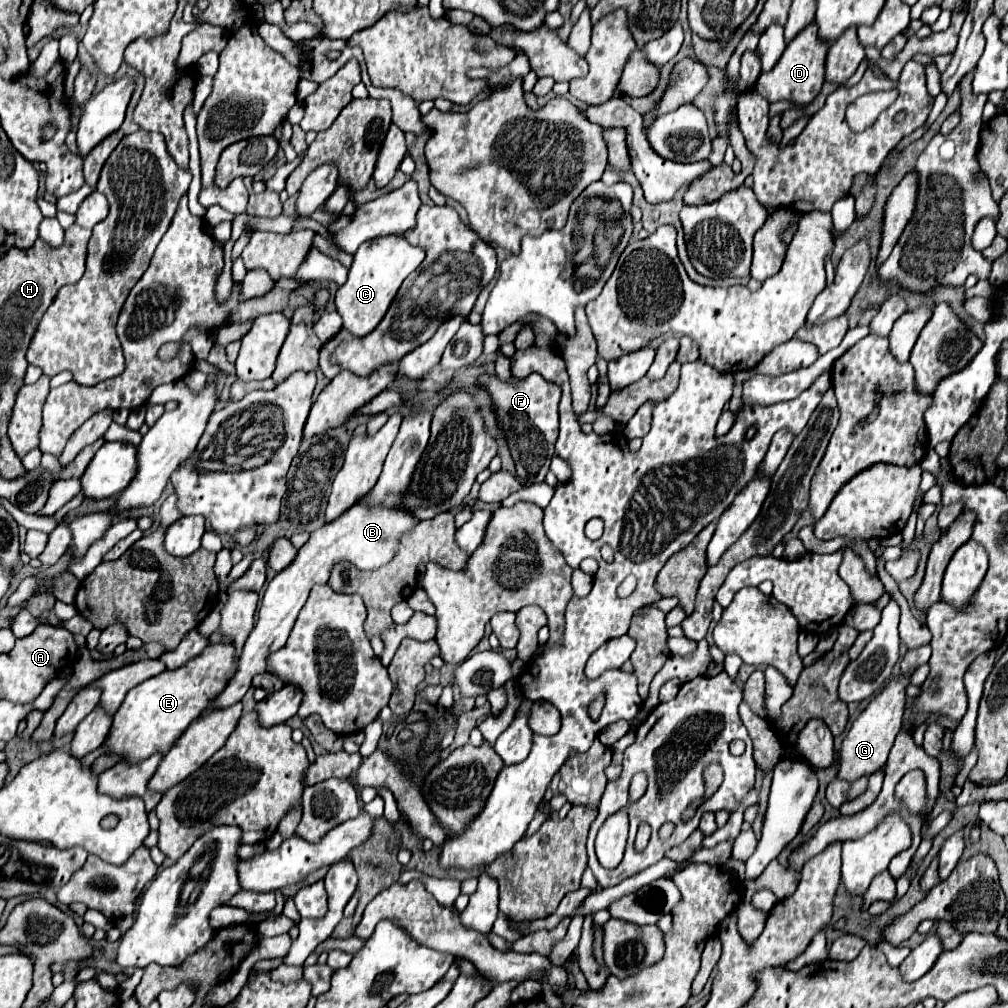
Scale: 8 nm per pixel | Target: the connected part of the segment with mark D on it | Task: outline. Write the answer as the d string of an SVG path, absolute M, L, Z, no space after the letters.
M810 24L802 34L798 34L784 50L780 60L770 72L762 72L754 84L754 90L762 94L768 102L788 100L794 108L808 106L820 92L824 84L824 58L828 46L818 46L818 36L814 34L814 24Z

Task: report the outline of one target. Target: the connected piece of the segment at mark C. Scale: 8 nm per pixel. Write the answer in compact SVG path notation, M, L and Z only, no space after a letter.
M382 236L374 238L372 242L364 242L354 254L346 284L336 292L336 310L344 320L344 330L354 336L370 334L384 318L402 280L422 264L424 256L426 254L422 252L422 248L408 244L406 238L398 236Z

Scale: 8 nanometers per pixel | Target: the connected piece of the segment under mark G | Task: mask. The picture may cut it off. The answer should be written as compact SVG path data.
M908 676L894 678L890 684L868 704L868 708L856 718L850 732L846 734L840 752L838 752L838 778L854 782L860 776L872 774L884 768L886 758L890 754L890 746L894 744L894 734L898 734L898 726L902 726L904 716L904 688L908 684Z

